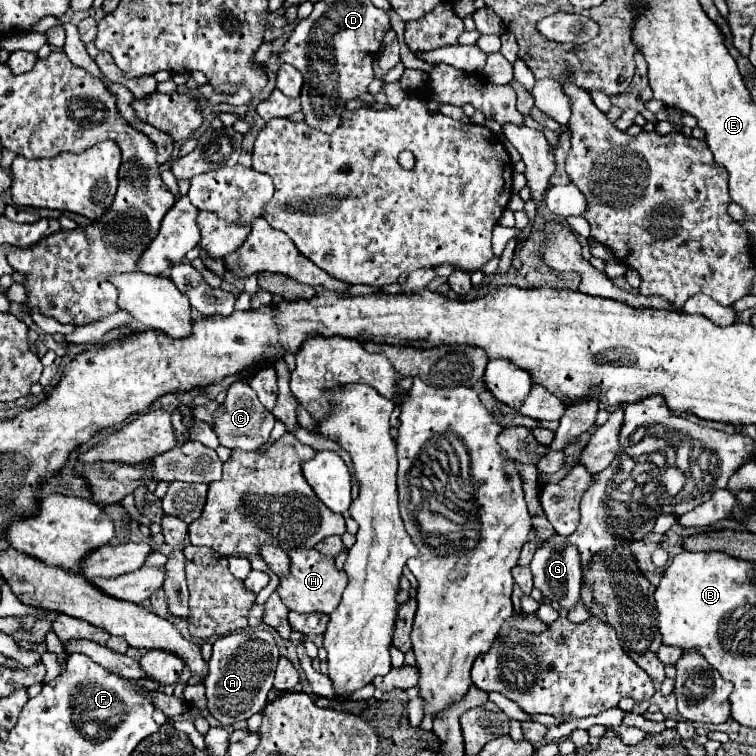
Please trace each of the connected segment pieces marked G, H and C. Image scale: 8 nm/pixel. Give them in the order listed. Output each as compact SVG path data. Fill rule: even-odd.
M553 534L549 540L545 540L537 548L529 568L533 572L535 588L539 588L545 598L549 598L553 604L559 604L563 610L571 610L581 600L581 566L579 552L575 550L575 546L567 546L565 540L567 538L559 534Z
M313 548L311 550L291 550L289 558L291 558L291 574L287 578L281 578L277 586L277 592L283 604L289 610L301 612L301 614L309 614L309 612L331 614L339 606L343 586L347 586L347 574L335 568L333 558L317 554Z
M237 378L229 390L225 404L221 404L213 414L213 430L219 438L219 442L227 448L239 448L239 450L257 450L265 442L269 442L269 434L273 430L275 416L259 402L255 390L249 386L245 378Z

